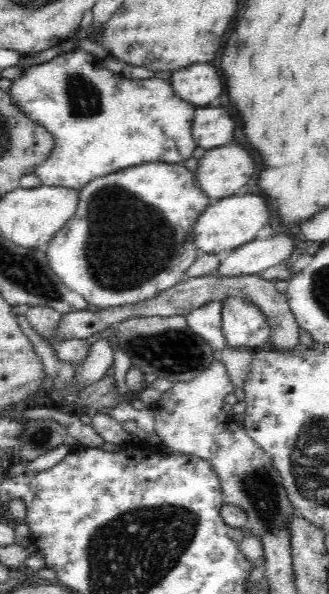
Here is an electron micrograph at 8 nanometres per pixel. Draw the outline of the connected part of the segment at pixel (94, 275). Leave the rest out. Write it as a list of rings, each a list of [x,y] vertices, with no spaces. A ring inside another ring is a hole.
[[[152,162],[151,164],[143,164],[132,167],[132,169],[124,169],[110,173],[105,177],[98,177],[91,180],[88,185],[82,187],[78,193],[77,209],[72,217],[66,222],[66,225],[58,233],[45,248],[47,262],[50,264],[54,273],[64,282],[64,285],[73,292],[79,293],[90,305],[96,305],[99,309],[108,309],[126,304],[135,304],[156,297],[160,291],[166,291],[170,287],[174,287],[186,279],[186,271],[201,253],[194,248],[192,238],[189,231],[192,230],[193,223],[200,217],[200,214],[209,206],[210,199],[200,191],[197,185],[194,185],[194,174],[188,171],[184,165],[169,164],[166,162]]]

